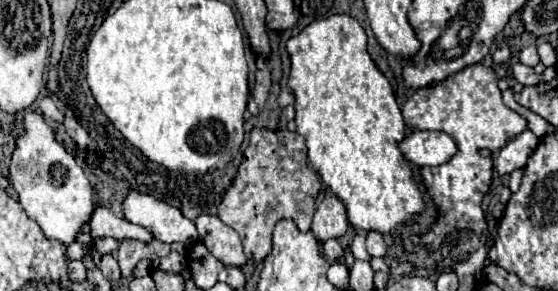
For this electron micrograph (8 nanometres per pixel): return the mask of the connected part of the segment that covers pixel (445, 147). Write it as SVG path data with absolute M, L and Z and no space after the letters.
M414 130L398 142L404 158L418 166L440 166L456 154L454 140L444 132Z

